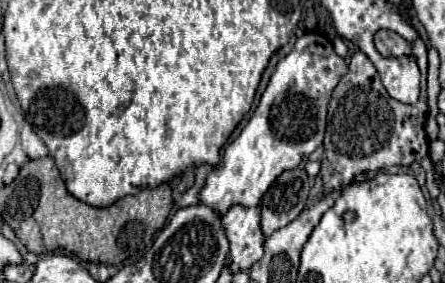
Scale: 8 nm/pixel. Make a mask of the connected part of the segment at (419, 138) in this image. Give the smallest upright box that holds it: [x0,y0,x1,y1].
[319,29,429,195]

